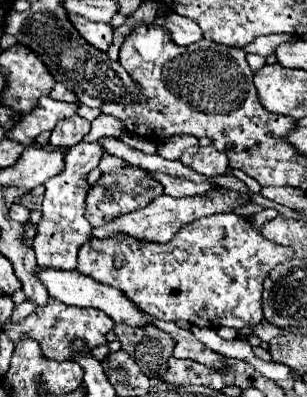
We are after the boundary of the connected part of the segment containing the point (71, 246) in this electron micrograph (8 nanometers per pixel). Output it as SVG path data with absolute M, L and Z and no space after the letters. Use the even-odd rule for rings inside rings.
M80 142L64 154L66 168L60 176L48 180L44 202L42 202L42 220L36 228L36 236L32 240L32 248L36 252L38 266L52 266L62 270L74 270L76 268L76 254L80 246L90 240L92 226L84 218L86 210L86 194L90 190L86 178L90 170L94 170L104 154L104 148L100 148L98 142Z

